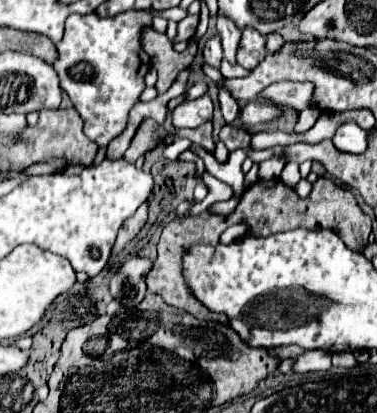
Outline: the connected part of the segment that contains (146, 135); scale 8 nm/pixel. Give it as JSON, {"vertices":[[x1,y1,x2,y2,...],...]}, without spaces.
{"vertices":[[150,118,145,119,145,121,139,125,139,129,137,129,137,133,135,133,135,137,133,137,133,141,131,141,129,149,127,149,127,153,125,153,125,159,127,159,129,163,135,163,145,151,149,151,149,149,155,145,153,135,155,135,157,131,159,131,159,125]]}

